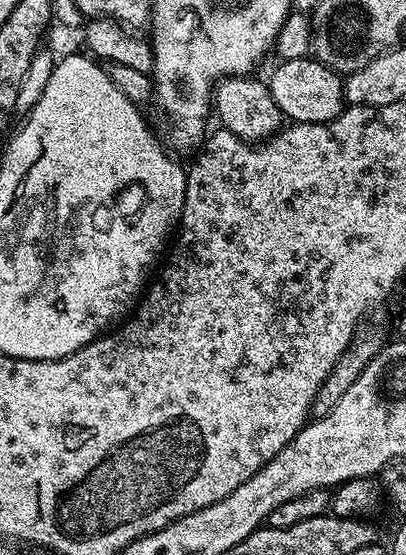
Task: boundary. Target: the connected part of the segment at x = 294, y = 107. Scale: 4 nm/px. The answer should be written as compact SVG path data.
M309 55L295 60L284 60L277 65L271 76L268 76L270 93L276 98L287 121L295 124L323 124L335 120L344 107L344 80L339 73Z

